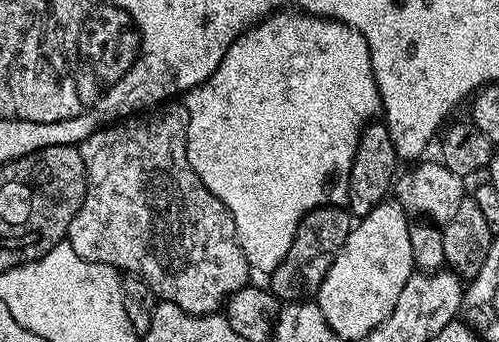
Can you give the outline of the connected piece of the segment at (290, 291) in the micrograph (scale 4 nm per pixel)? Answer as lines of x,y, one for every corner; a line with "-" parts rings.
323,205
320,209
311,209
298,223
294,231
294,243
290,243
286,259
282,259
280,266
270,274
270,288
276,300
299,303
315,298
322,287
322,279
326,279
326,271
330,271
338,251
342,251
346,239
352,233
353,224
354,218
347,208

